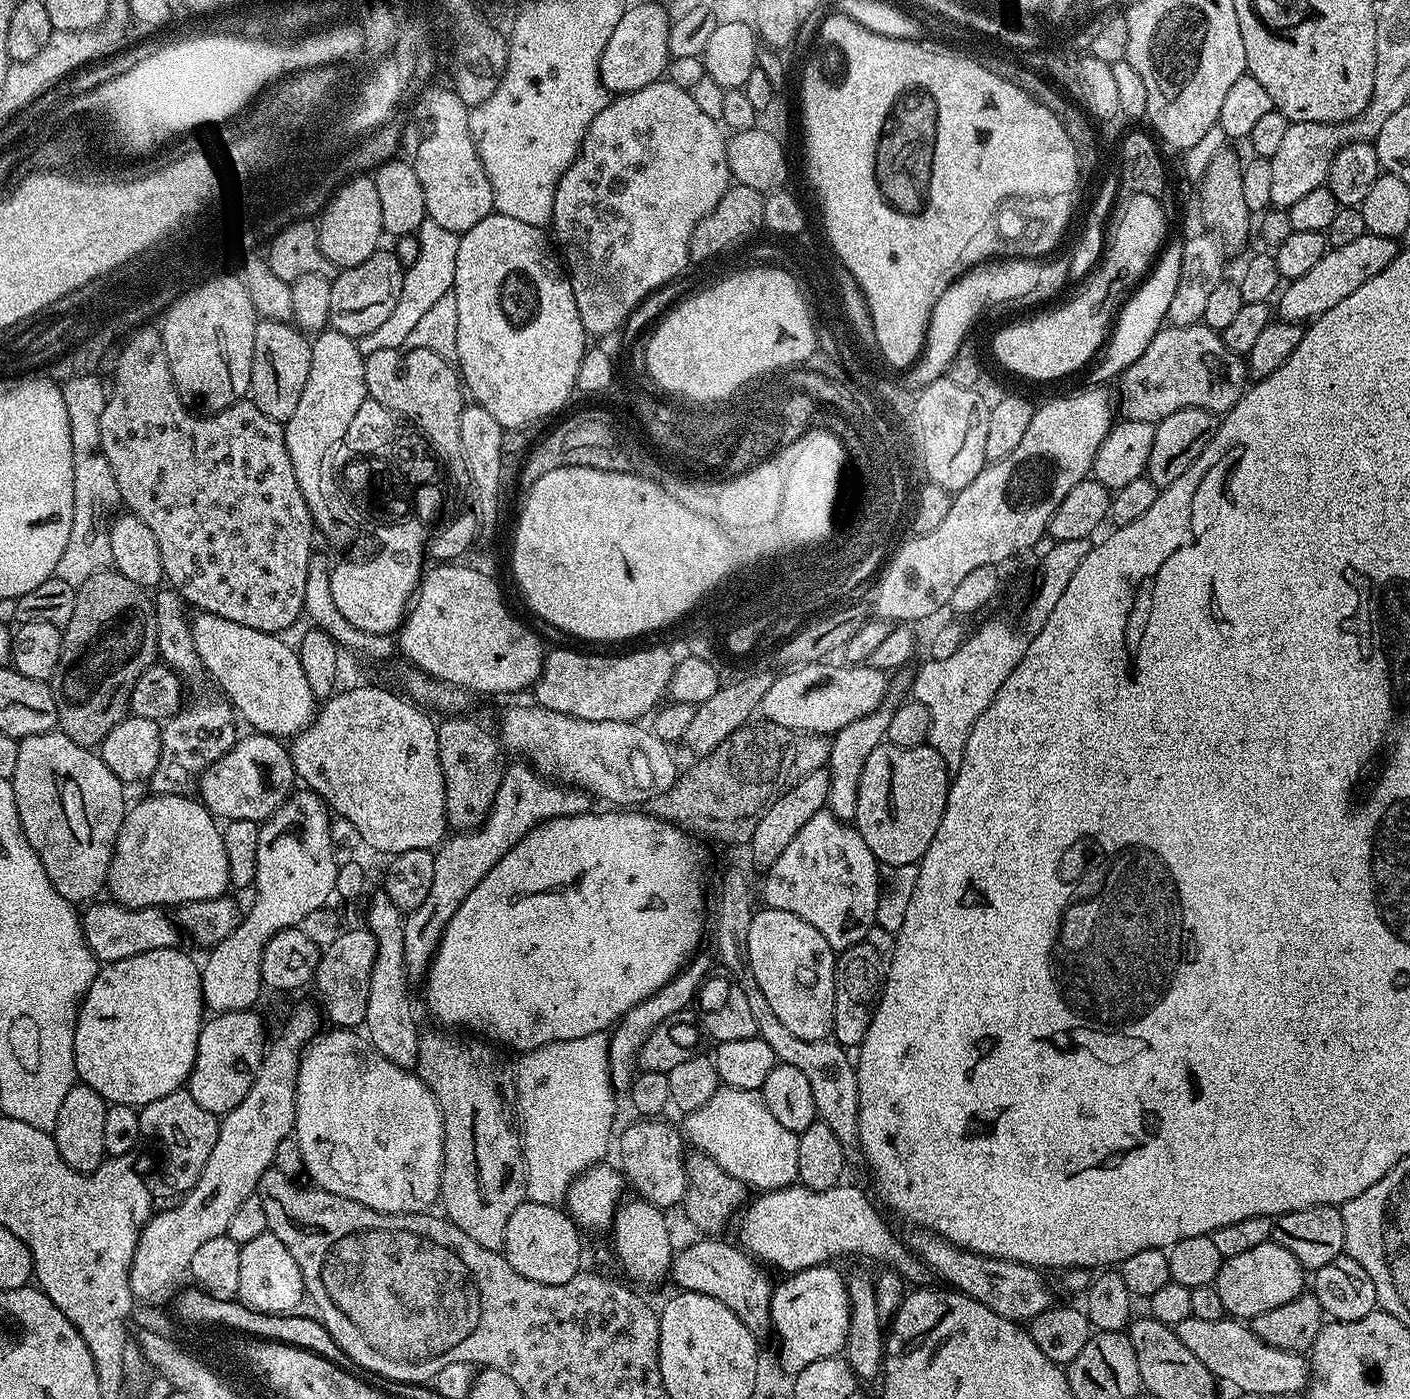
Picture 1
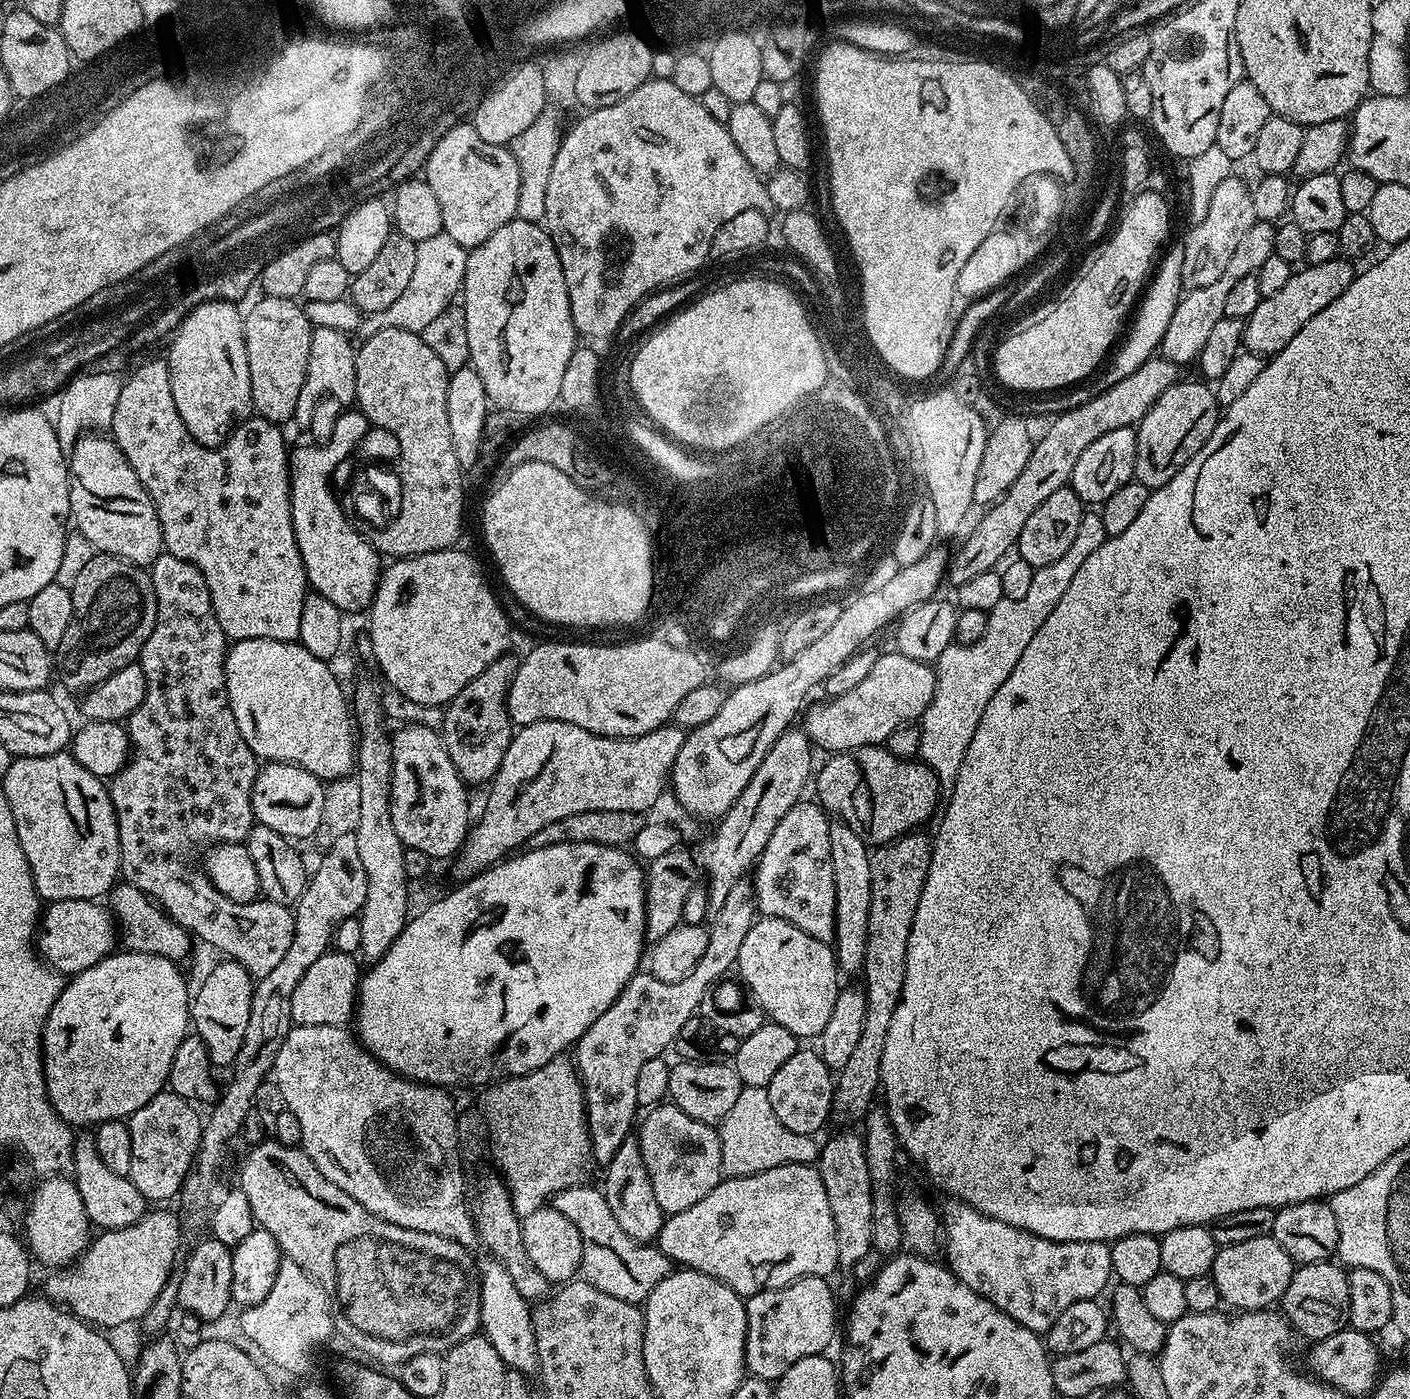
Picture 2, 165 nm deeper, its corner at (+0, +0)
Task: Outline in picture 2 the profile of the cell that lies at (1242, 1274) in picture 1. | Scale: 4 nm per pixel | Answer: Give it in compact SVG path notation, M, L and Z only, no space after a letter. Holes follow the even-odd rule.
M1271 1236L1249 1238L1246 1242L1225 1244L1217 1251L1211 1275L1218 1286L1221 1301L1240 1312L1268 1310L1284 1297L1294 1271L1294 1262Z

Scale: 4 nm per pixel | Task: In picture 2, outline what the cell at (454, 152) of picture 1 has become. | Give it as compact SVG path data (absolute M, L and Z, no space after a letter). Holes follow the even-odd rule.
M471 123L456 124L442 137L425 161L422 176L438 197L443 231L467 250L477 248L494 230L517 219L522 178L511 147L488 144Z

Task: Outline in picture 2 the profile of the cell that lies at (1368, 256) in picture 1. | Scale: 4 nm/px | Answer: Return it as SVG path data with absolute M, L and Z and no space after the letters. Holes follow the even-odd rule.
M1337 258L1330 262L1318 262L1301 267L1301 270L1293 271L1290 282L1278 290L1278 294L1265 296L1254 306L1254 314L1250 314L1244 321L1244 343L1243 347L1249 352L1257 352L1259 356L1271 358L1318 314L1318 310L1326 310L1342 290L1350 286L1354 269L1351 268L1349 261L1344 258Z

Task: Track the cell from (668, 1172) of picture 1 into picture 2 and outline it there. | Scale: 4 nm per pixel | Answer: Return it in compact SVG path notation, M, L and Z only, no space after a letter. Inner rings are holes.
M665 1102L647 1109L638 1124L638 1139L642 1150L642 1162L646 1162L646 1174L650 1174L650 1186L654 1186L654 1198L658 1198L658 1206L662 1206L662 1210L668 1216L678 1214L682 1210L690 1210L694 1202L706 1198L706 1194L710 1194L710 1190L714 1190L714 1186L720 1184L722 1148L719 1131L711 1124L703 1124L690 1118L690 1114L682 1114L682 1110L678 1110L675 1104Z

